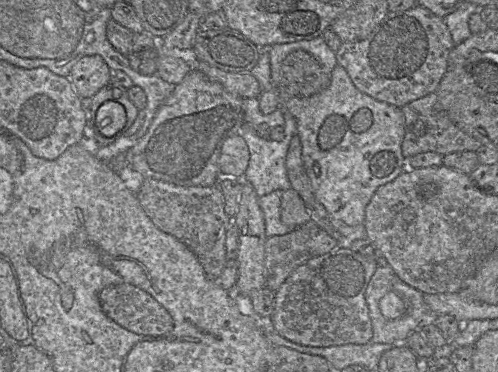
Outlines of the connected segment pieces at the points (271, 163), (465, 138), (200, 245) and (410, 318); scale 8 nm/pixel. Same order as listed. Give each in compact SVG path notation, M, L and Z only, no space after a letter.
M246 123L238 135L245 139L250 152L249 164L242 180L251 184L259 197L275 190L290 189L286 157L291 136L285 136L282 141L264 139Z
M436 93L415 100L401 110L405 117L405 135L401 146L405 158L425 152L435 152L442 156L461 151L476 152L482 146L480 141L457 127L443 108Z
M143 178L136 195L154 225L185 244L197 257L206 277L218 282L227 262L227 231L233 224L233 219L225 213L225 199L220 187L186 187L153 178Z
M390 265L378 266L365 291L373 330L371 341L386 344L405 343L410 333L421 325L432 322L435 315L425 303L423 295L421 291L402 281Z

